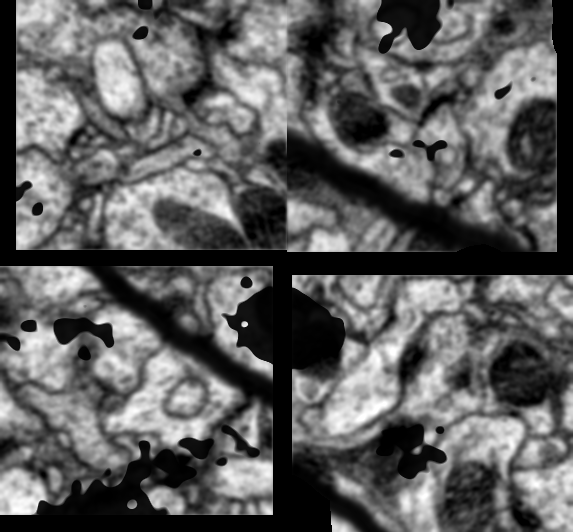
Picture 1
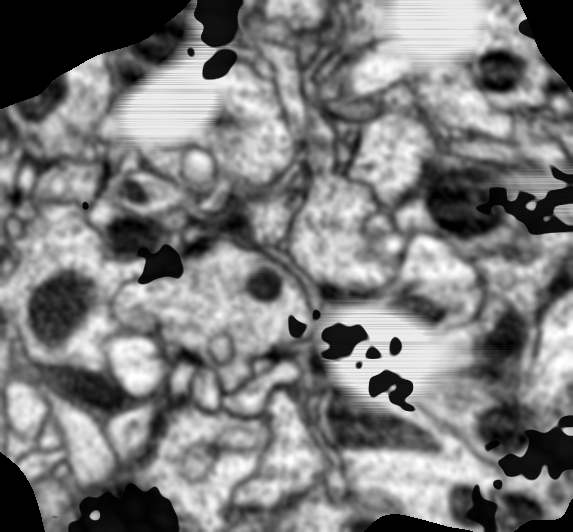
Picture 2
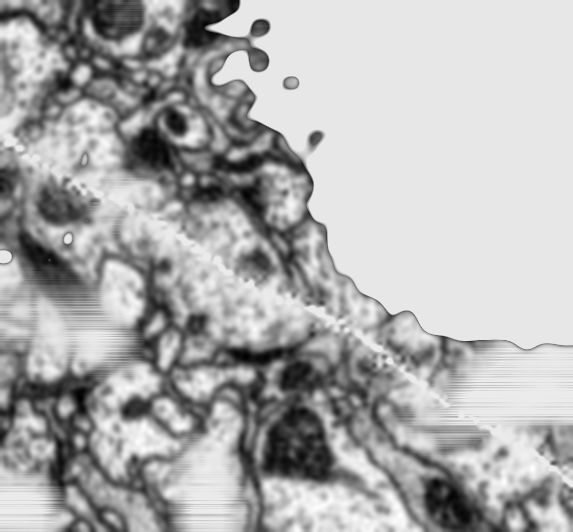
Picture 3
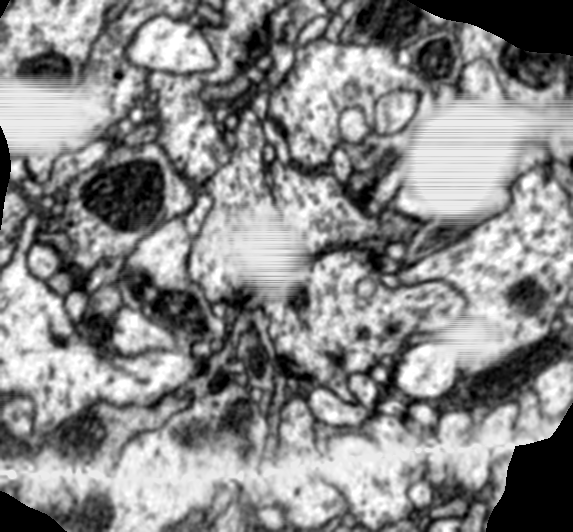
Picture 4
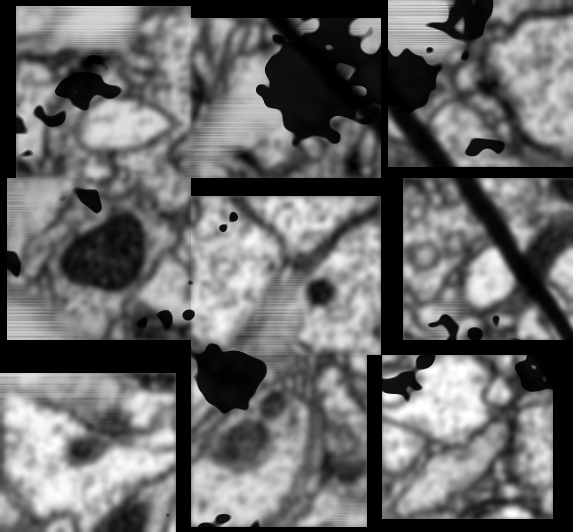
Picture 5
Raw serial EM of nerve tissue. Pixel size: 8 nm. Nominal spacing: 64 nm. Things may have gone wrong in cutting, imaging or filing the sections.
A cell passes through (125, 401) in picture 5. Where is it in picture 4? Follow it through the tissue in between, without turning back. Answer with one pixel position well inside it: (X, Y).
(131, 332)

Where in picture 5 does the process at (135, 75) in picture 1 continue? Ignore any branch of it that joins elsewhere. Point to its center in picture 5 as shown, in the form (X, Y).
(110, 126)

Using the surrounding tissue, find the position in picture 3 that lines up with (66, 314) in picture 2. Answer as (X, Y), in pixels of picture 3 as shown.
(75, 205)

